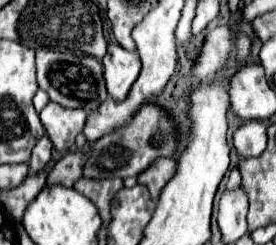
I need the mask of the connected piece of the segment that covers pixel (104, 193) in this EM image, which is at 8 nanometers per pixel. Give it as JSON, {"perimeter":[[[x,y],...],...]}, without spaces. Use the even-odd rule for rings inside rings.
{"perimeter":[[[112,177],[112,179],[78,179],[74,189],[78,193],[82,193],[84,197],[88,197],[92,203],[96,203],[98,211],[100,211],[100,217],[104,223],[108,223],[108,217],[110,217],[110,203],[112,203],[112,197],[124,187],[122,179],[118,177]]]}

